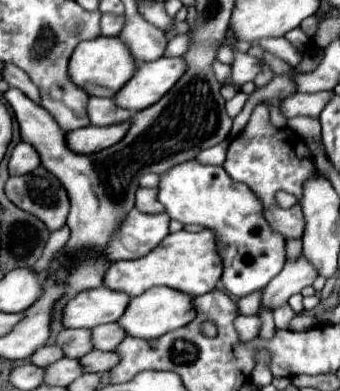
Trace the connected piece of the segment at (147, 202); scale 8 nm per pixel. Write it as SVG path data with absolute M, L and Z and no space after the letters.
M138 189L136 191L136 209L142 213L162 213L162 205L156 199L156 189Z

